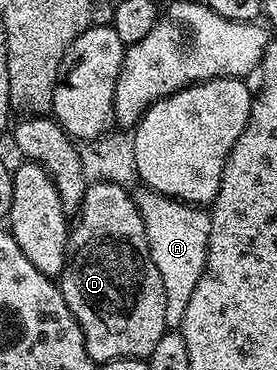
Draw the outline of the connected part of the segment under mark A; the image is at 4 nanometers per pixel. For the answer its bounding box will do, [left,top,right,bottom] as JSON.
[136,190,210,325]

